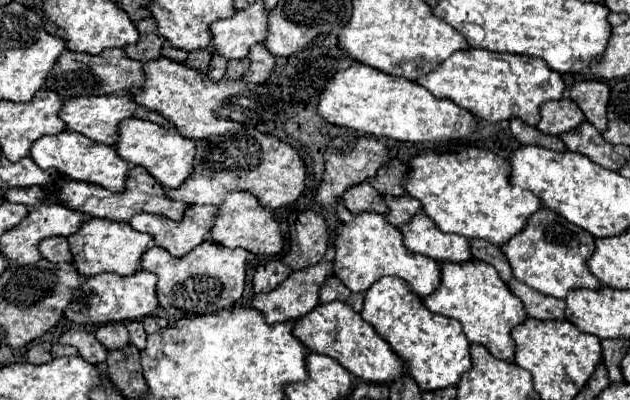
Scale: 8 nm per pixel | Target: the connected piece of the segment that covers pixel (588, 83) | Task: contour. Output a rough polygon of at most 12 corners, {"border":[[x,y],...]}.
{"border":[[581,80],[569,96],[599,132],[607,128],[607,84]]}

